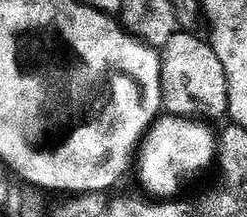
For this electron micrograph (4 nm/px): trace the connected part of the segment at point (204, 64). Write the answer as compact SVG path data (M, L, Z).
M176 30L161 45L159 58L163 108L168 113L175 116L206 118L208 121L224 119L227 116L229 86L225 70L222 69L213 46L204 37L202 40L191 32Z

